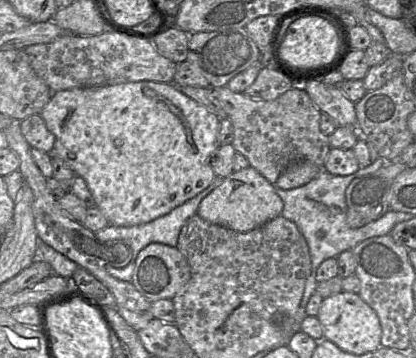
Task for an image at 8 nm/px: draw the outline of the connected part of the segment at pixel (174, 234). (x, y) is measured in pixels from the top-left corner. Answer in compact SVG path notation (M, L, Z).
M215 175L215 178L211 182L211 184L201 193L199 193L192 199L186 201L184 204L174 208L170 213L164 216L161 216L151 222L141 224L141 225L131 226L131 227L108 225L106 228L99 230L98 232L94 232L96 237L101 241L121 240L121 241L124 241L131 249L131 258L130 258L129 263L125 267L116 268L110 264L106 264L105 266L106 271L116 279L119 279L125 282L131 282L136 258L139 252L143 248L145 248L147 245L151 243L162 243L171 247L176 247L179 234L184 223L187 221L187 219L197 214L197 210L198 210L200 202L210 192L213 191L214 187L217 188L224 181L224 179L225 178L223 177L219 177Z

